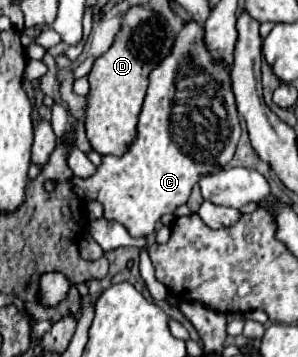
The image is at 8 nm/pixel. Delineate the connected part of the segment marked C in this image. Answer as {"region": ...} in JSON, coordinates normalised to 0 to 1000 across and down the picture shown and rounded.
{"region":[[[638,53],[591,98],[577,148],[497,210],[497,255],[463,328],[456,389],[436,401],[430,423],[403,440],[349,434],[309,496],[275,501],[248,490],[242,518],[255,518],[255,541],[268,541],[289,563],[315,557],[342,569],[356,613],[403,619],[443,664],[490,664],[550,597],[584,597],[591,580],[631,563],[644,524],[678,490],[725,485],[779,445],[799,389],[805,328],[779,261],[772,204],[752,182],[738,182],[738,171],[711,171],[711,148],[685,137],[685,76]]]}

